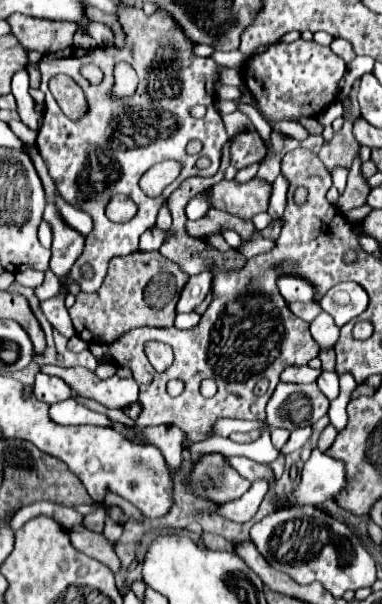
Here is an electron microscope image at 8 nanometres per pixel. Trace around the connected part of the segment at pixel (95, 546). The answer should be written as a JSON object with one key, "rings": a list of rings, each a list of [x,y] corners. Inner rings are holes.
{"rings":[[[74,526],[68,530],[68,534],[70,534],[70,542],[76,550],[106,564],[112,572],[120,570],[120,560],[114,554],[114,548],[108,544],[108,540],[102,534],[96,534],[84,526]]]}

